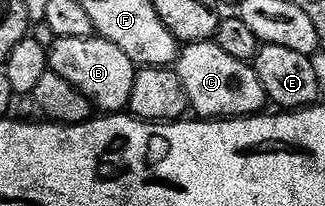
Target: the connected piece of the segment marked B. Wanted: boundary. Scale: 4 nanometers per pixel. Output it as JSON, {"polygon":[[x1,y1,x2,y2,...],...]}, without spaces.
{"polygon":[[98,35,56,39,54,43,49,48,50,71,61,74,65,82,81,90,81,94,85,94,85,98,89,98,100,113,119,114,130,105,137,65,129,58,129,54,125,54,125,50]]}

